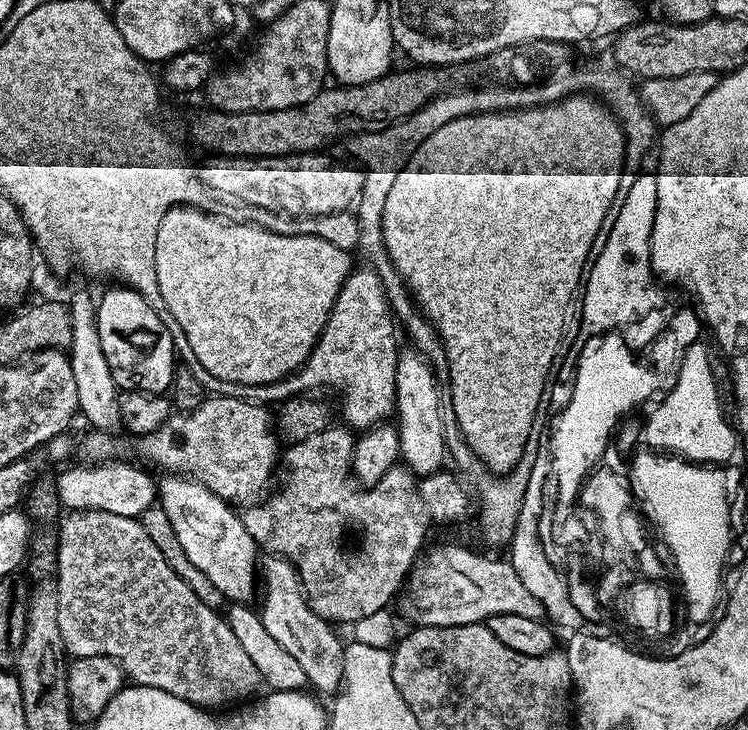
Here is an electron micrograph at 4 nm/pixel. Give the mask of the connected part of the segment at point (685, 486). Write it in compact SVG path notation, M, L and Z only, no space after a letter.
M683 458L656 460L652 464L652 492L644 496L642 512L654 521L666 538L666 546L676 552L680 572L688 580L686 611L693 625L713 619L716 603L721 603L720 579L732 548L732 516L728 513L728 484L719 467L701 466Z

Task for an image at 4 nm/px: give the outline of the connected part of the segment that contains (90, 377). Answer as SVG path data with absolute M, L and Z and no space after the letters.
M76 292L72 300L67 301L69 314L72 316L72 344L68 361L74 370L74 383L78 385L78 409L89 420L93 429L101 432L112 432L121 427L118 414L118 398L121 389L116 387L110 362L102 350L100 327L96 321L97 301L92 300L88 292Z

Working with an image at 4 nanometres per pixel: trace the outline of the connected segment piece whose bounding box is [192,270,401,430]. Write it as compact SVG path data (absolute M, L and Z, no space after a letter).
M353 270L349 274L310 358L285 380L269 384L231 384L214 378L199 366L192 368L195 378L208 394L265 406L279 405L292 396L319 393L320 387L337 388L340 391L338 412L344 415L343 423L349 429L367 430L385 423L396 410L396 367L401 349L396 348L398 325L393 319L390 296L388 300L384 293L381 273L373 271Z

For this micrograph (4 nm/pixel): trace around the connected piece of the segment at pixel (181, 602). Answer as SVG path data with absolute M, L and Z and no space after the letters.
M90 510L89 512L69 511L64 521L61 519L60 532L58 531L58 543L56 546L56 597L58 598L58 630L62 630L62 642L64 651L69 657L78 656L109 656L120 663L124 669L124 675L129 681L150 686L158 690L166 690L166 694L174 694L174 698L182 698L190 702L196 708L205 710L220 710L223 704L232 704L235 700L247 701L253 695L256 687L261 687L262 681L258 666L250 662L246 650L242 650L238 638L234 638L234 630L230 630L227 619L219 611L210 609L205 603L198 600L190 586L186 584L170 568L161 550L155 546L154 541L144 529L141 521L134 516L122 514L106 514L102 510Z

